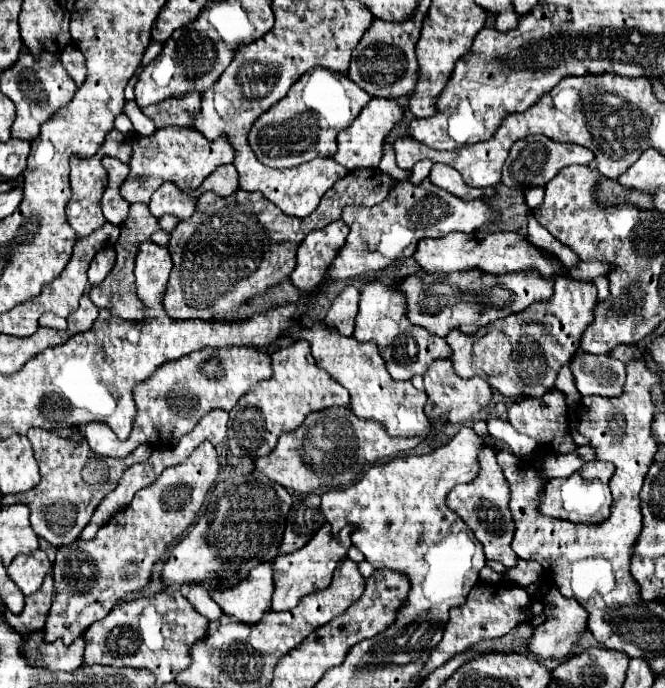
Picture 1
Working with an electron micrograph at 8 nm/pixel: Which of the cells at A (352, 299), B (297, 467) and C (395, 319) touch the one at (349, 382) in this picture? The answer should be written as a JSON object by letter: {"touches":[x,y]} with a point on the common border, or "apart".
{"A":{"touches":[335,329]},"B":{"touches":[375,421]},"C":{"touches":[381,357]}}

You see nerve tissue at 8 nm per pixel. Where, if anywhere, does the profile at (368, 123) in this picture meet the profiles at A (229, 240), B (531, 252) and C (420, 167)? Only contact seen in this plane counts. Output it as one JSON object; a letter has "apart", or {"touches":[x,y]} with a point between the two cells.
{"A":{"touches":[362,167]},"B":"apart","C":"apart"}

